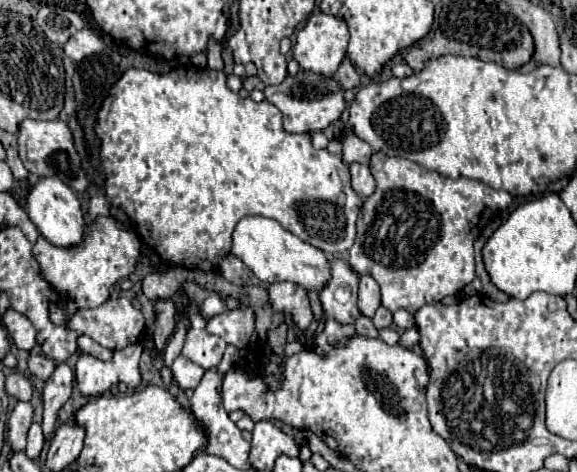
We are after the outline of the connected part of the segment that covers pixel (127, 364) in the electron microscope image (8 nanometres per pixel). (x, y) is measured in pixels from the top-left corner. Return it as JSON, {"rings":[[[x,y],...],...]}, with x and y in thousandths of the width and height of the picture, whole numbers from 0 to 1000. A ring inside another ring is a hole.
{"rings":[[[227,729],[213,742],[199,742],[189,767],[144,750],[130,780],[130,801],[144,839],[172,839],[185,831],[196,814],[217,809],[220,822],[237,822],[244,814],[241,758],[244,729]]]}

